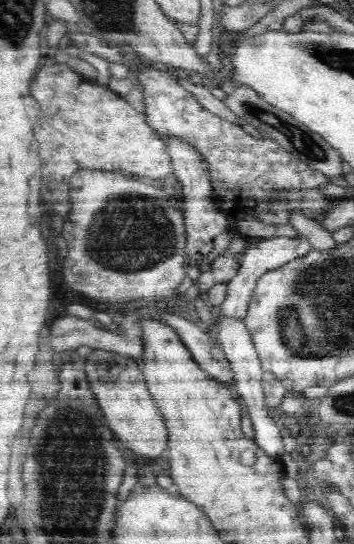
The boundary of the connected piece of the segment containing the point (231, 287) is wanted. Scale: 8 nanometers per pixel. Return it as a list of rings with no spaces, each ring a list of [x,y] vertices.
[[[297,235],[293,238],[278,236],[250,243],[243,256],[239,259],[240,266],[237,274],[227,283],[226,297],[223,303],[220,304],[221,314],[226,314],[227,318],[244,319],[252,290],[259,277],[268,270],[283,266],[290,260],[305,256],[309,251],[311,251],[311,242],[307,241],[307,237],[303,235]]]

